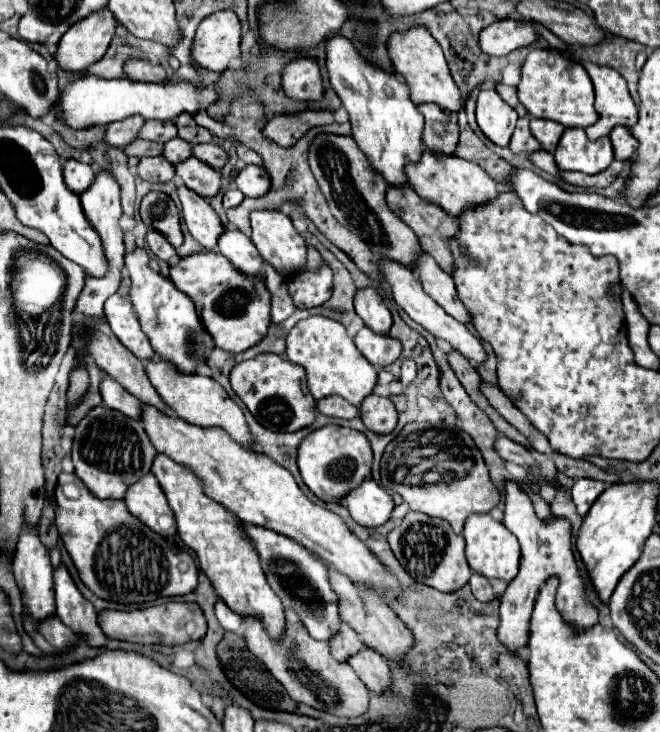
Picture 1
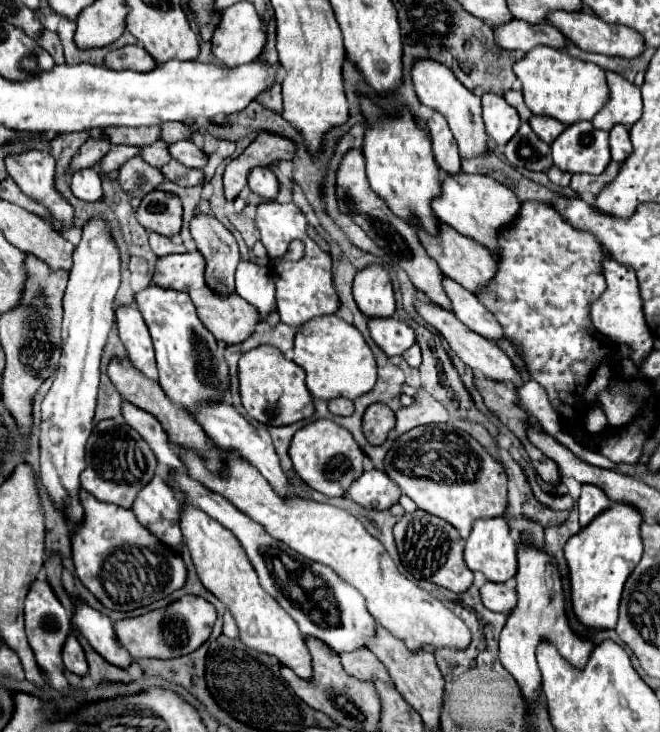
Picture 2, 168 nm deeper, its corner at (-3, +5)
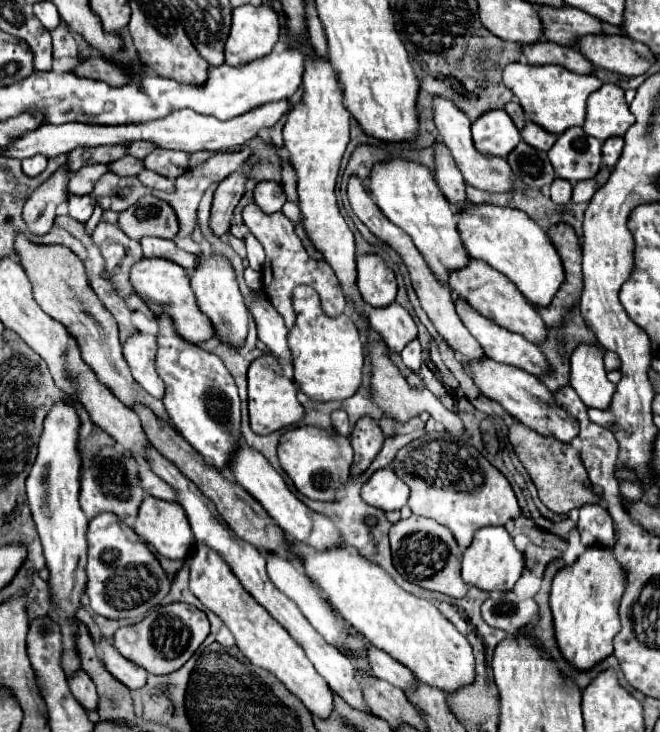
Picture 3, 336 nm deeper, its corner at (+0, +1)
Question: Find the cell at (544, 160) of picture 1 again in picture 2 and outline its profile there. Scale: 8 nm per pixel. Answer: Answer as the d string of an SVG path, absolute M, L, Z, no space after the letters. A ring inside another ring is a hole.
M551 167L551 169L547 171L547 177L549 177L551 183L561 185L561 187L567 187L569 181L571 181L571 175L565 173L565 171L561 171L561 169L557 169L557 167Z

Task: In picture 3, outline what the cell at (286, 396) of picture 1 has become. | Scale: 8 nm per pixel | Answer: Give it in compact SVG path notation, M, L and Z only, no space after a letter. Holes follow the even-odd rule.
M262 355L254 359L248 367L248 411L250 427L258 435L274 433L282 427L294 425L304 419L304 407L298 401L298 389L292 379L288 379L274 355Z

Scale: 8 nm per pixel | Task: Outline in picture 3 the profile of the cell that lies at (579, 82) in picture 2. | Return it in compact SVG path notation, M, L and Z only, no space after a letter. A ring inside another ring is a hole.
M510 63L504 67L504 85L518 97L526 117L550 133L564 133L570 127L582 125L586 119L586 99L602 81L596 75L580 75L558 65L528 65Z

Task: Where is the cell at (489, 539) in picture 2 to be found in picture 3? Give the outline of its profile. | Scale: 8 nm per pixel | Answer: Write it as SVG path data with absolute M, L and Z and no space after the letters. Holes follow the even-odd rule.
M482 527L474 533L470 547L462 557L462 579L482 591L510 591L524 569L524 555L514 547L504 527Z

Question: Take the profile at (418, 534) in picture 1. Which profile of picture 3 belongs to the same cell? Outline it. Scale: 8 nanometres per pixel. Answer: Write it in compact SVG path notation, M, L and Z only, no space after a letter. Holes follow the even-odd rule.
M418 515L400 519L390 527L390 545L392 545L394 567L406 581L450 597L466 595L468 585L460 577L462 549L458 547L454 535L444 525Z

